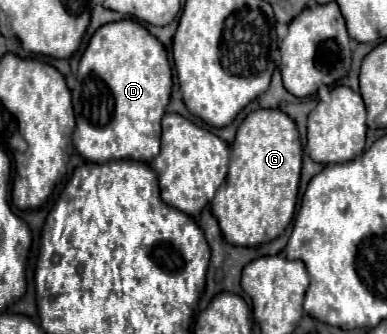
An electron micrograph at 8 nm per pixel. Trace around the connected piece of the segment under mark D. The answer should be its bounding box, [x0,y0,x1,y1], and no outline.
[72,19,172,163]

